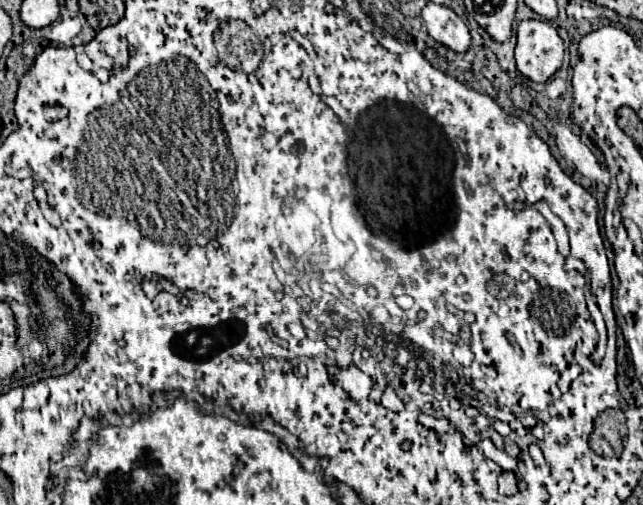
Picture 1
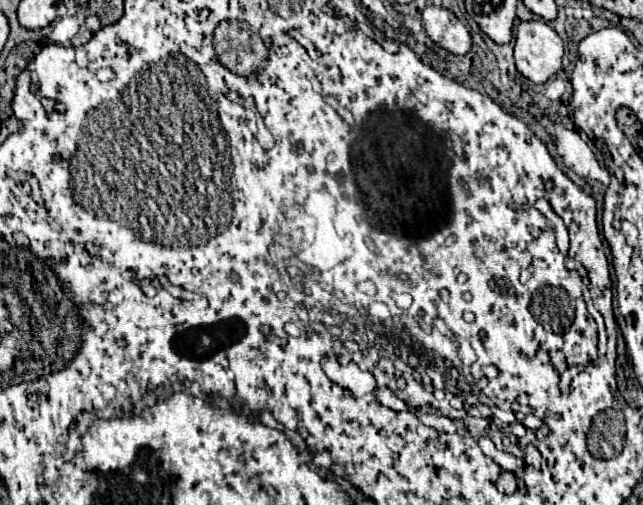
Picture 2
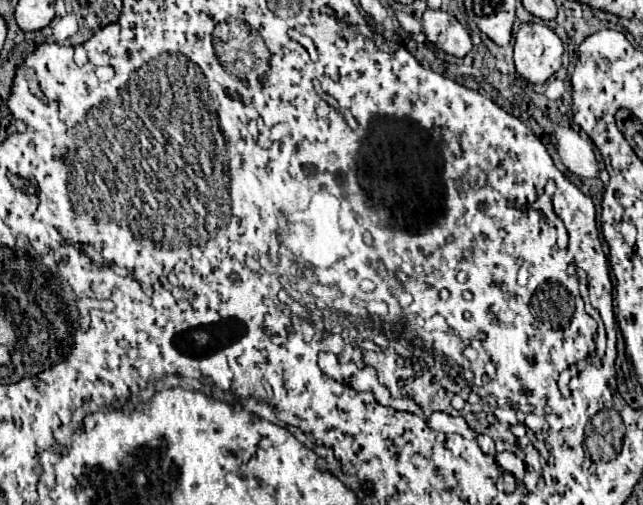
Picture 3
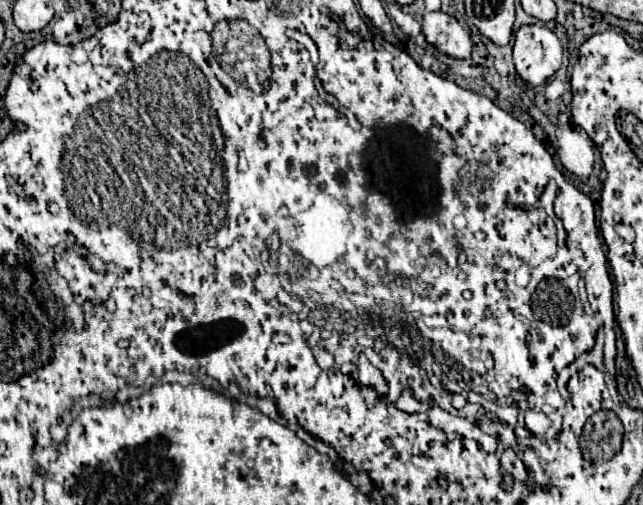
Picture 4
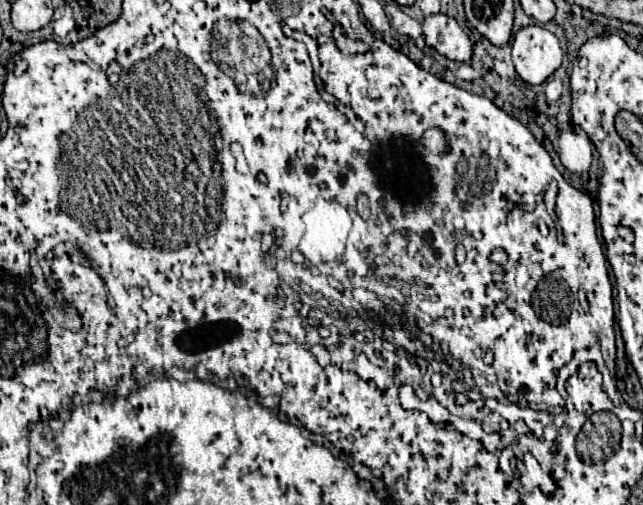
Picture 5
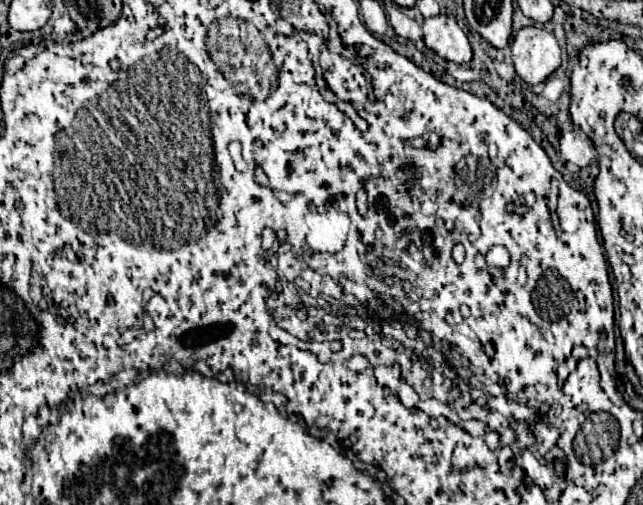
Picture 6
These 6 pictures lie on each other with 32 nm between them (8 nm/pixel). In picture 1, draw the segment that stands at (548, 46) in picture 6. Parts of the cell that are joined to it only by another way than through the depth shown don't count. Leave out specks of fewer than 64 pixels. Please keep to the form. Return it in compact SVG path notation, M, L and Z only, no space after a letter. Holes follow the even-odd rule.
M522 20L516 28L516 68L532 82L546 82L560 70L564 42L552 24L544 20Z

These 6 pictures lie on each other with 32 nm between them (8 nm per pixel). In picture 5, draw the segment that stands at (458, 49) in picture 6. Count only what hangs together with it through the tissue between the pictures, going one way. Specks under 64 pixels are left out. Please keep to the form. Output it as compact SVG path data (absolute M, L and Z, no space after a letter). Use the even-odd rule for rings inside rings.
M446 14L426 16L422 22L422 30L426 44L438 54L454 62L468 62L472 58L470 38L454 18Z

